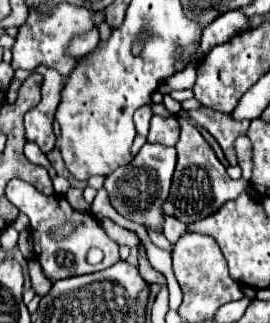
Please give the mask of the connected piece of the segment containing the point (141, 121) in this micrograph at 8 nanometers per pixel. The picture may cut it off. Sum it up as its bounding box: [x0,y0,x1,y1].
[134,106,152,136]

